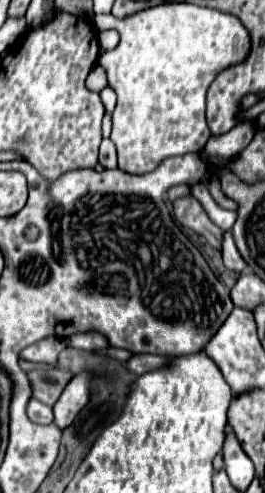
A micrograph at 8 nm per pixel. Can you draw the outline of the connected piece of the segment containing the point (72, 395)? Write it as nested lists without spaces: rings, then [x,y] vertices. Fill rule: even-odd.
[[[75,375],[67,387],[63,389],[59,401],[53,405],[53,417],[57,427],[67,427],[73,423],[75,413],[89,401],[89,385],[87,385],[87,375]]]

